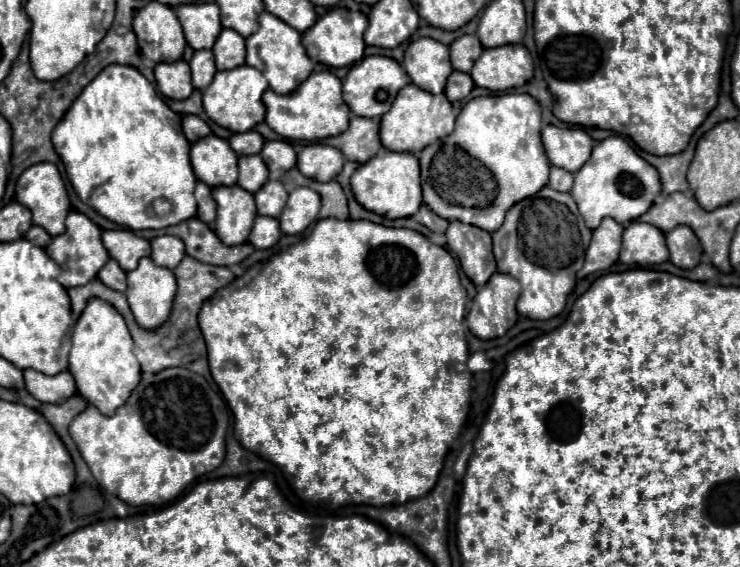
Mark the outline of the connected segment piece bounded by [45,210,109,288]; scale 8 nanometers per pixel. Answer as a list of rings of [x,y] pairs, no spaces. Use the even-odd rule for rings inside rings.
[[[71,210],[65,224],[67,224],[65,234],[55,236],[45,250],[57,262],[57,266],[61,268],[59,282],[65,288],[83,286],[83,284],[91,282],[97,276],[99,268],[103,268],[103,264],[109,260],[109,254],[107,254],[105,246],[101,242],[101,230],[99,230],[99,226],[95,226],[85,214],[81,214],[77,210]]]

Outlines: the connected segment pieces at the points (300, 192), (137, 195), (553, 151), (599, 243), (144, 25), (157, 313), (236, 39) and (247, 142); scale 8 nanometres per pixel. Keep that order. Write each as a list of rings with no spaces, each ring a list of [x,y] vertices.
[[[295,188],[279,218],[283,234],[301,234],[317,218],[319,208],[321,200],[317,192],[311,192],[311,188]]]
[[[111,64],[77,96],[69,112],[53,130],[53,146],[61,156],[65,172],[77,196],[103,218],[129,228],[167,228],[197,214],[193,190],[197,178],[189,162],[189,142],[179,128],[181,116],[175,114],[155,92],[149,80],[133,66]]]
[[[545,126],[541,138],[549,162],[567,172],[577,172],[591,156],[593,138],[583,128]]]
[[[605,218],[599,228],[593,230],[593,238],[585,256],[585,266],[577,272],[577,276],[585,278],[587,274],[607,270],[613,262],[617,262],[621,250],[621,234],[623,226],[611,218]]]
[[[149,2],[135,14],[133,32],[141,54],[153,62],[175,62],[183,58],[187,42],[173,8],[161,2]]]
[[[143,258],[139,260],[139,266],[131,272],[127,272],[127,302],[129,302],[129,308],[135,316],[135,322],[141,326],[141,328],[147,328],[147,330],[155,330],[159,328],[159,324],[165,324],[169,314],[171,314],[171,304],[175,300],[175,292],[177,292],[177,282],[175,282],[175,276],[169,268],[161,268],[157,266],[151,258]]]
[[[223,28],[213,46],[217,70],[237,68],[245,64],[245,38],[231,28]]]
[[[255,130],[251,132],[243,132],[243,134],[233,134],[229,138],[229,144],[231,144],[231,150],[237,154],[237,156],[253,156],[253,154],[259,154],[261,148],[263,148],[263,136],[257,134]]]

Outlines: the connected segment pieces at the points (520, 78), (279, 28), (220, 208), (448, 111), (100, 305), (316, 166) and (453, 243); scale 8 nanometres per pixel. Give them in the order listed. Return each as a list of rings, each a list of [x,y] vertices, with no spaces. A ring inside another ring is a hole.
[[[507,44],[499,48],[487,48],[471,70],[471,78],[477,86],[501,92],[519,88],[533,78],[533,60],[523,44]]]
[[[263,12],[259,16],[259,24],[259,30],[247,38],[247,66],[259,68],[273,92],[291,94],[313,72],[313,62],[301,44],[301,34],[295,28],[283,24],[283,20],[277,16],[271,16],[271,12]]]
[[[217,186],[213,196],[217,202],[215,234],[223,244],[245,244],[257,216],[253,194],[239,186]]]
[[[407,84],[399,90],[399,96],[395,98],[395,104],[387,114],[381,118],[381,144],[387,150],[393,152],[421,152],[427,144],[435,144],[435,140],[441,140],[443,136],[449,136],[453,132],[453,106],[445,98],[445,94],[431,94],[421,90],[415,84]]]
[[[93,298],[77,320],[73,328],[73,348],[69,352],[69,372],[75,378],[77,392],[105,416],[111,416],[123,406],[131,390],[139,384],[141,368],[133,354],[133,340],[127,324],[105,300]]]
[[[309,144],[297,156],[297,168],[303,176],[327,182],[333,180],[345,164],[343,154],[337,148],[325,144]]]
[[[453,220],[449,222],[445,236],[447,248],[458,260],[460,269],[477,288],[481,288],[497,270],[491,252],[491,234],[471,224]]]

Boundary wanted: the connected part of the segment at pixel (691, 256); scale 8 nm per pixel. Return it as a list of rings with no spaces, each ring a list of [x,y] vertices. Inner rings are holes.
[[[679,226],[671,232],[665,234],[667,238],[667,248],[669,248],[669,254],[671,254],[671,262],[677,266],[677,268],[683,268],[683,270],[691,270],[699,264],[701,260],[701,244],[697,240],[697,236],[691,232],[691,228],[687,226]]]

